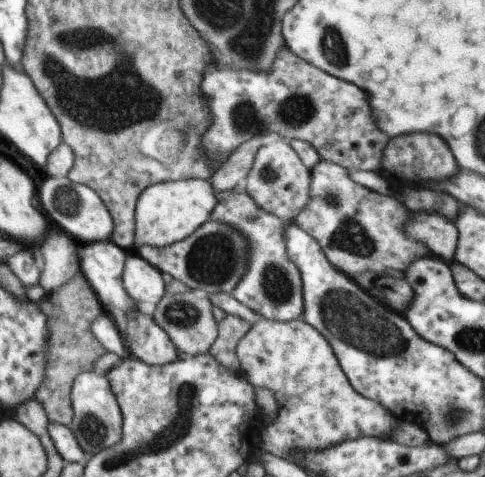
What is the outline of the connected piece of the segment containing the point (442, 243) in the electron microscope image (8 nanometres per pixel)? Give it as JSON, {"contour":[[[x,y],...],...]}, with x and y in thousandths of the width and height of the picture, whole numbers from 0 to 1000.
{"contour":[[[843,442],[845,459],[833,491],[852,507],[868,509],[889,537],[918,551],[938,541],[946,491],[938,465],[901,442]]]}

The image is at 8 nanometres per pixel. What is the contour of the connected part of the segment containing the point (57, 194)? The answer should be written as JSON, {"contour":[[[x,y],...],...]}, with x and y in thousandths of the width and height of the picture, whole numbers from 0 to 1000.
{"contour":[[[89,367],[93,382],[80,390],[80,428],[101,453],[118,482],[138,486],[163,507],[194,509],[225,503],[233,468],[212,421],[181,390],[146,382],[136,369],[126,373]]]}

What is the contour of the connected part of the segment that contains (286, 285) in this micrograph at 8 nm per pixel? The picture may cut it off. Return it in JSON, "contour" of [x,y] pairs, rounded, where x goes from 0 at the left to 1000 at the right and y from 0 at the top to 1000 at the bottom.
{"contour":[[[485,396],[447,405],[447,428],[435,457],[497,488],[513,522],[507,564],[474,616],[536,665],[573,673],[614,671],[629,646],[629,627],[623,623],[621,574],[598,547],[586,514],[586,484],[598,470],[544,442],[507,403]]]}

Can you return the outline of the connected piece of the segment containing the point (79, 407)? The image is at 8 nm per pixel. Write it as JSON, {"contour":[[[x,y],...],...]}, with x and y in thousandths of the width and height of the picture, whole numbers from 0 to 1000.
{"contour":[[[192,778],[163,782],[144,816],[144,843],[153,872],[140,895],[171,948],[194,954],[196,948],[225,941],[252,922],[252,866],[241,832],[212,788],[196,788]]]}

